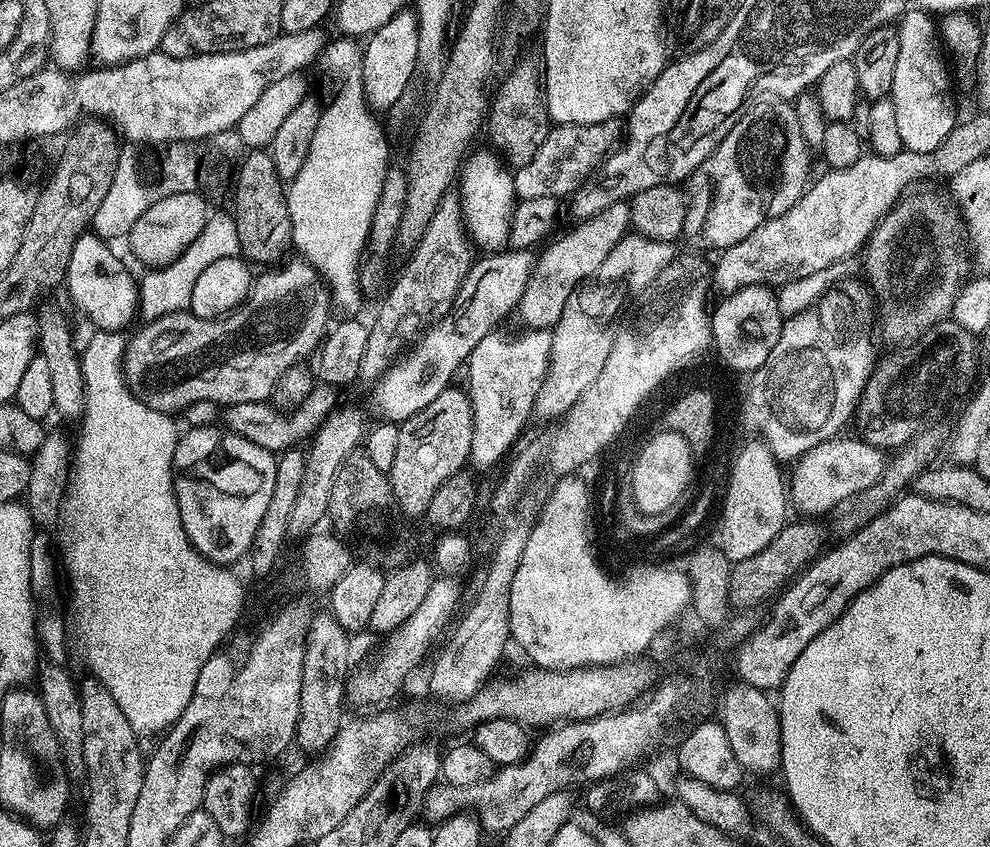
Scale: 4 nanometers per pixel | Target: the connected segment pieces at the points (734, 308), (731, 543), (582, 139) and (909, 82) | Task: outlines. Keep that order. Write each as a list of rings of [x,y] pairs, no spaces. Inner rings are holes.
[[[760,285],[758,287],[740,288],[739,291],[729,293],[721,300],[723,301],[717,306],[716,310],[714,308],[710,314],[714,350],[716,348],[719,360],[732,364],[732,366],[738,366],[743,374],[751,374],[765,364],[766,358],[770,356],[770,350],[774,348],[781,334],[784,314],[780,311],[779,299],[769,287]]]
[[[760,444],[745,448],[732,477],[731,492],[728,500],[720,507],[720,516],[724,522],[724,544],[729,556],[745,560],[752,552],[766,550],[774,538],[789,523],[790,492],[786,487],[786,476],[783,476],[781,461],[772,463],[772,458]]]
[[[616,120],[597,124],[558,124],[546,134],[546,140],[525,165],[513,175],[513,190],[520,200],[526,198],[568,198],[593,175],[594,169],[613,151],[616,140]]]
[[[908,10],[899,17],[896,28],[898,62],[895,63],[890,97],[903,147],[918,154],[938,150],[958,123],[958,115],[952,109],[952,84],[948,81],[948,68],[940,53],[942,40],[938,35],[938,24],[932,20],[935,19],[923,10]]]

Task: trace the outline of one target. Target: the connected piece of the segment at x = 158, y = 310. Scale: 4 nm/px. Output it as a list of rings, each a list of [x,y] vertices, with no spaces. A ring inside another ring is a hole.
[[[216,222],[209,223],[206,231],[174,263],[167,264],[165,268],[145,271],[145,276],[139,277],[139,315],[141,317],[144,315],[145,318],[157,318],[171,312],[190,309],[190,294],[194,290],[194,282],[198,282],[198,274],[202,274],[202,270],[206,270],[206,266],[218,262],[218,258],[230,258],[237,255],[237,252],[235,223],[228,222],[228,224],[220,225],[216,225]]]

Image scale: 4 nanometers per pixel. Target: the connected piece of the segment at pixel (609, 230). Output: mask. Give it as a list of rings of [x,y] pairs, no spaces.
[[[628,200],[614,202],[606,210],[602,210],[589,220],[575,225],[573,232],[556,240],[535,261],[532,277],[528,279],[526,290],[522,294],[518,308],[530,320],[531,325],[551,329],[562,318],[562,310],[566,310],[566,302],[570,302],[570,294],[583,280],[587,280],[606,262],[606,254],[618,246],[622,237],[629,235],[632,228],[632,210]]]

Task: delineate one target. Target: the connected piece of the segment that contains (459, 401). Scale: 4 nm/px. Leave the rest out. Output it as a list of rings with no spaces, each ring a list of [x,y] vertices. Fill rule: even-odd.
[[[456,387],[442,390],[430,406],[422,406],[418,414],[400,424],[398,451],[394,466],[387,474],[392,495],[405,517],[423,517],[438,486],[442,486],[446,478],[465,471],[469,463],[474,438],[474,410],[468,392],[463,387]]]

